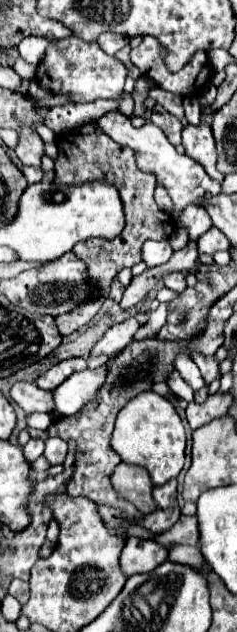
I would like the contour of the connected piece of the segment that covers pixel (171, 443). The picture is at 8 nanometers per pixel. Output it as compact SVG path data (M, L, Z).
M143 391L139 397L133 397L117 415L111 445L123 463L145 467L155 485L165 485L165 481L175 479L183 469L187 437L181 417L171 401L155 391Z

